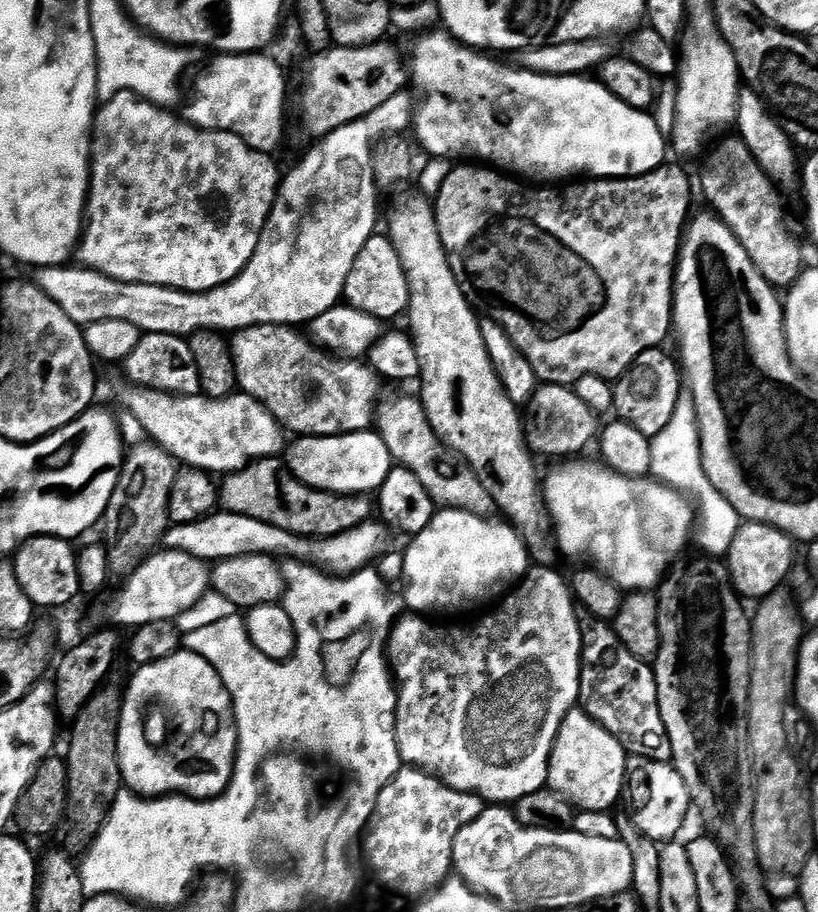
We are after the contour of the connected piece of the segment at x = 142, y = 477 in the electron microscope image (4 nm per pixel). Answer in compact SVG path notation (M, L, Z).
M147 443L127 453L120 468L118 486L110 498L102 521L109 573L121 572L124 578L131 576L142 561L157 551L164 533L170 527L168 499L172 497L172 487L178 475L178 462L159 444Z

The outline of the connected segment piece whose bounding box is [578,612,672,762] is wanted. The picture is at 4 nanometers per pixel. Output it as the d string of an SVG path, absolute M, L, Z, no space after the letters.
M585 612L579 617L580 630L583 634L579 707L583 708L593 720L597 720L610 734L614 734L614 738L618 738L618 742L629 756L671 761L672 747L668 741L666 726L662 722L662 714L658 710L658 686L655 671L651 667L643 668L645 665L641 659L632 655L623 646L616 631L607 621L599 620Z

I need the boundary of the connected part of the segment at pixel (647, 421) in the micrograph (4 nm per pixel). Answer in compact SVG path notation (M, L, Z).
M658 347L638 354L636 361L621 374L619 380L615 381L612 390L615 415L642 430L642 434L646 434L649 438L666 430L676 409L676 403L682 395L681 367L664 351L663 347Z

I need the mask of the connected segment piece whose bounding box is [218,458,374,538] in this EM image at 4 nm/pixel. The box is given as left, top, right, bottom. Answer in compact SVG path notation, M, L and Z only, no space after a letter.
M261 458L239 468L237 472L227 473L218 488L218 500L223 511L246 514L278 526L278 530L293 532L309 538L336 536L365 523L373 515L374 504L364 494L341 494L339 492L320 492L309 484L303 484L297 476L288 471L285 461L280 458Z

